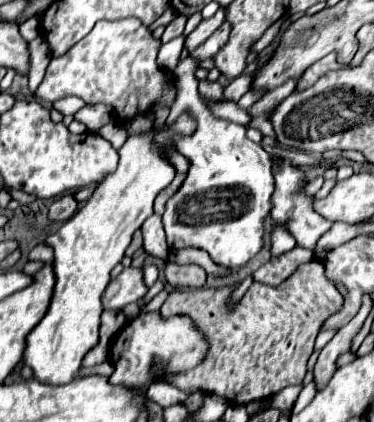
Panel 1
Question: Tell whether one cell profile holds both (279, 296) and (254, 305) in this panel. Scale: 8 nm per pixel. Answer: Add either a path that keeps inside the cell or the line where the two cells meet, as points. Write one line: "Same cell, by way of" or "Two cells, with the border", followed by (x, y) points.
Same cell, by way of (267, 304)

